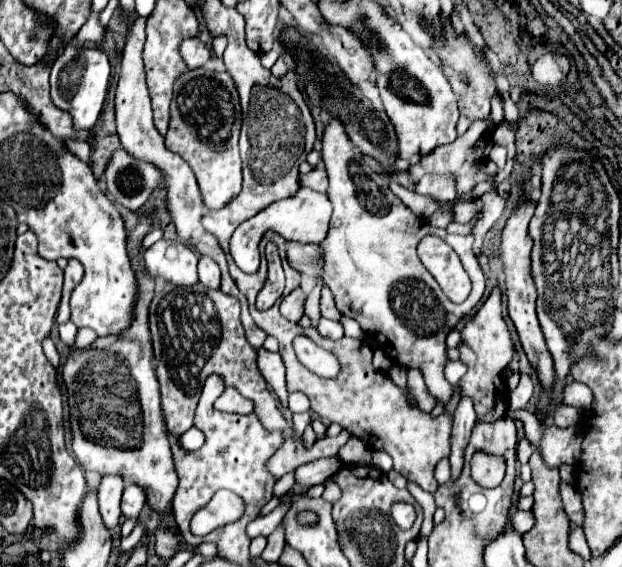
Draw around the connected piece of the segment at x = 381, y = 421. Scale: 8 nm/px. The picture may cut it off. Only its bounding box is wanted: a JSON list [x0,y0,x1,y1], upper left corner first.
[229,259,453,493]

